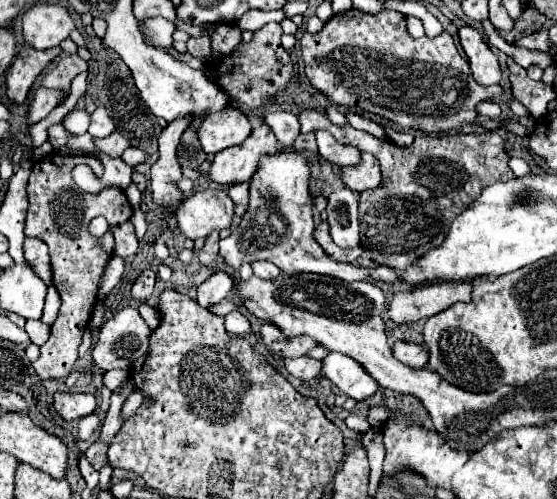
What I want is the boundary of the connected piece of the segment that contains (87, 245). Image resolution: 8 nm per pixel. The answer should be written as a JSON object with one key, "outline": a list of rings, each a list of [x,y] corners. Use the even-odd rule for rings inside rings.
{"outline":[[[48,154],[42,160],[34,162],[30,180],[28,180],[28,218],[26,218],[26,236],[42,238],[48,244],[51,267],[52,284],[56,286],[62,306],[56,322],[52,324],[50,338],[40,348],[40,358],[32,362],[36,374],[42,380],[48,378],[66,378],[76,360],[78,360],[78,346],[82,342],[84,330],[92,318],[92,310],[98,302],[98,286],[106,272],[110,258],[114,256],[114,236],[108,230],[102,238],[92,238],[88,234],[88,224],[94,216],[104,216],[110,226],[118,226],[132,216],[132,206],[122,188],[104,188],[98,194],[82,192],[74,186],[72,168],[76,164],[88,164],[96,176],[102,176],[104,166],[94,156],[62,156],[62,154]]]}

